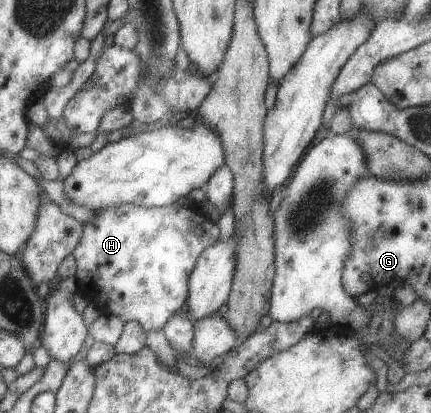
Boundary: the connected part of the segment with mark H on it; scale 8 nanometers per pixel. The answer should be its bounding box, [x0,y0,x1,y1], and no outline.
[71,204,219,332]

